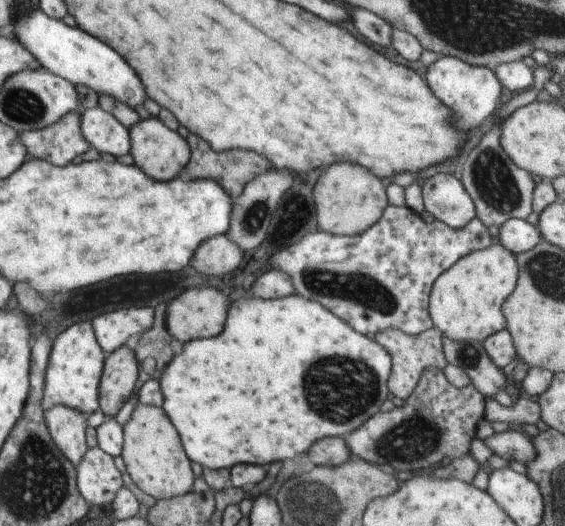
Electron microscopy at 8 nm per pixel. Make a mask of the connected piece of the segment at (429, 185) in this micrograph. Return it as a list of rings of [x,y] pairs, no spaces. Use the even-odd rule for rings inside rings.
[[[437,173],[422,186],[424,209],[452,228],[462,228],[476,217],[475,204],[453,175]]]

